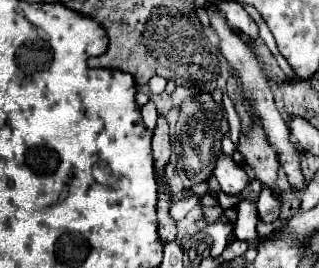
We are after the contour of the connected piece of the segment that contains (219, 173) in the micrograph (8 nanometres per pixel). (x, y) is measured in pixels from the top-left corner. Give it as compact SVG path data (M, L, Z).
M221 153L221 155L217 157L213 175L217 177L221 189L223 189L227 195L235 195L235 193L243 191L243 187L249 183L245 171L243 171L229 155L225 155L225 153Z

